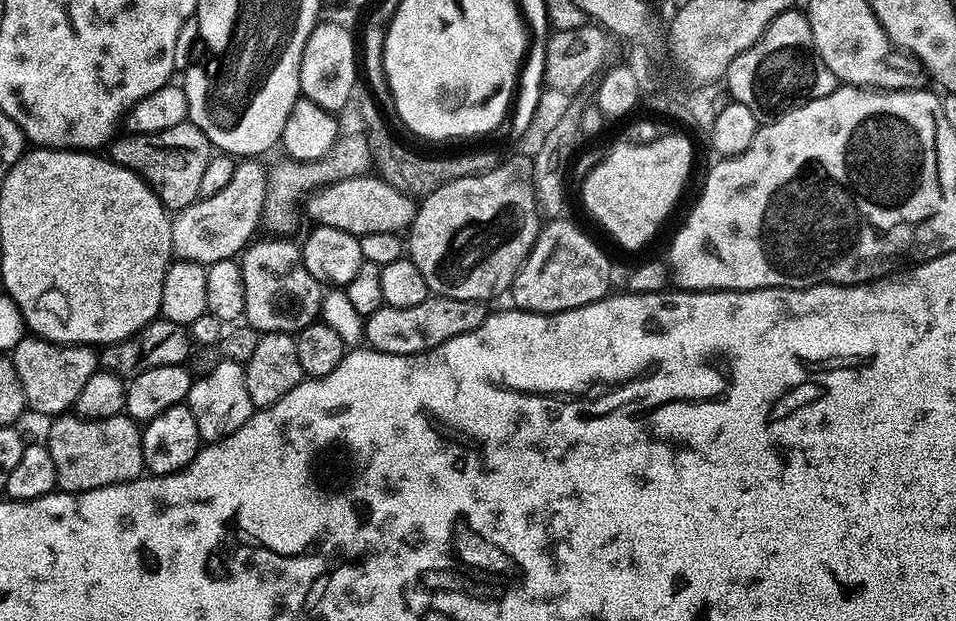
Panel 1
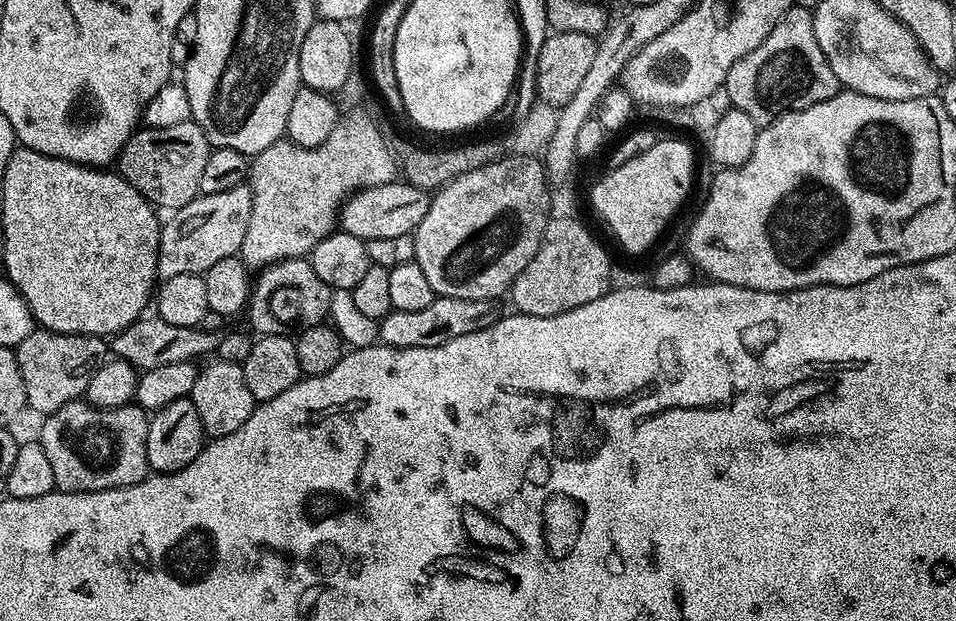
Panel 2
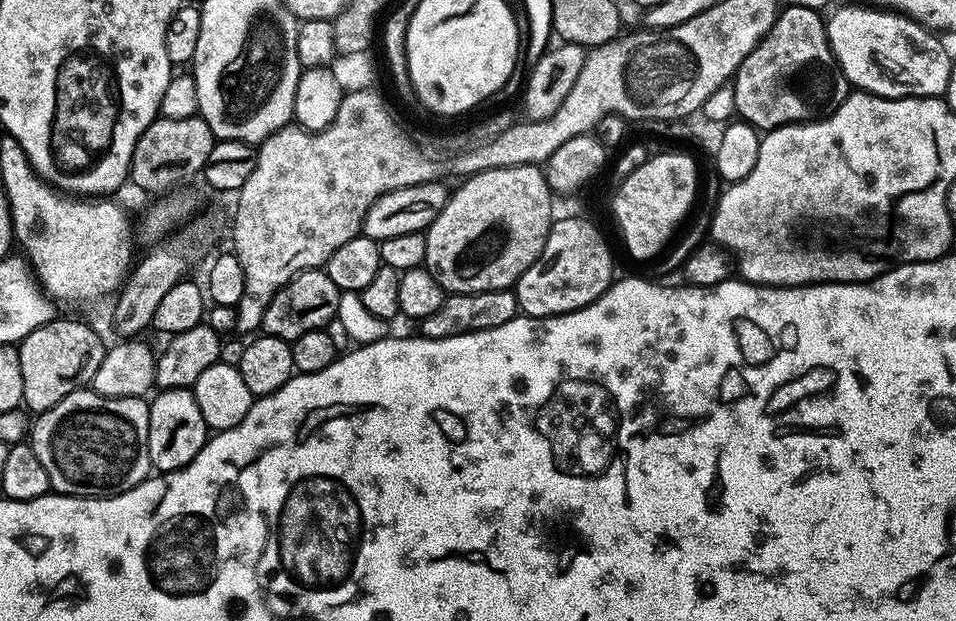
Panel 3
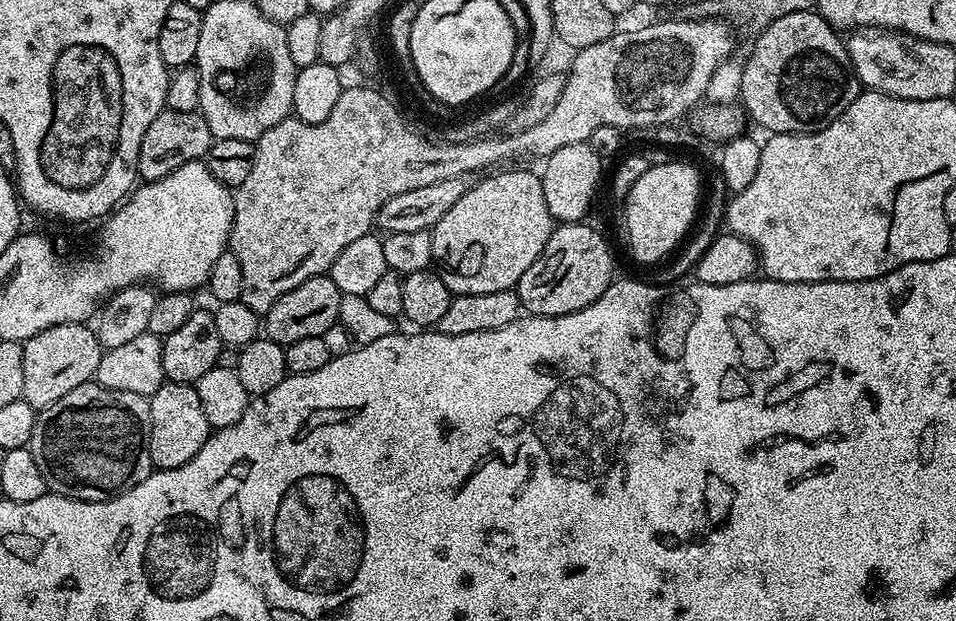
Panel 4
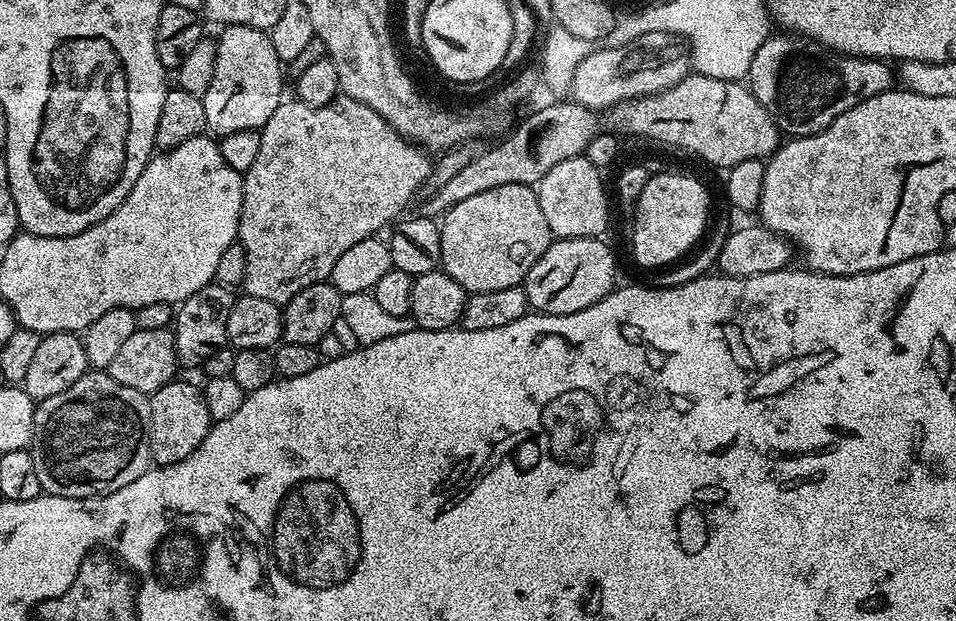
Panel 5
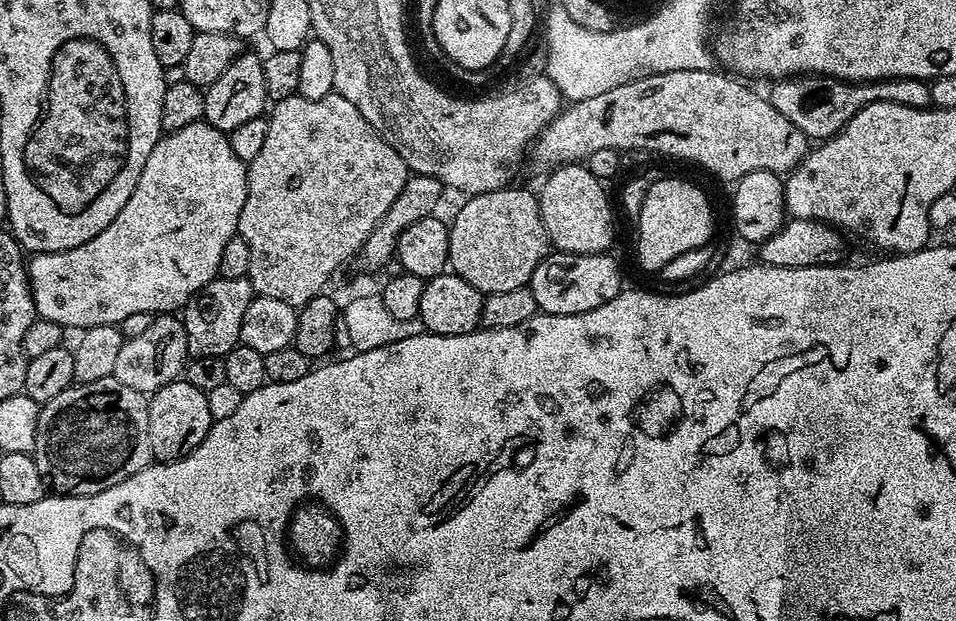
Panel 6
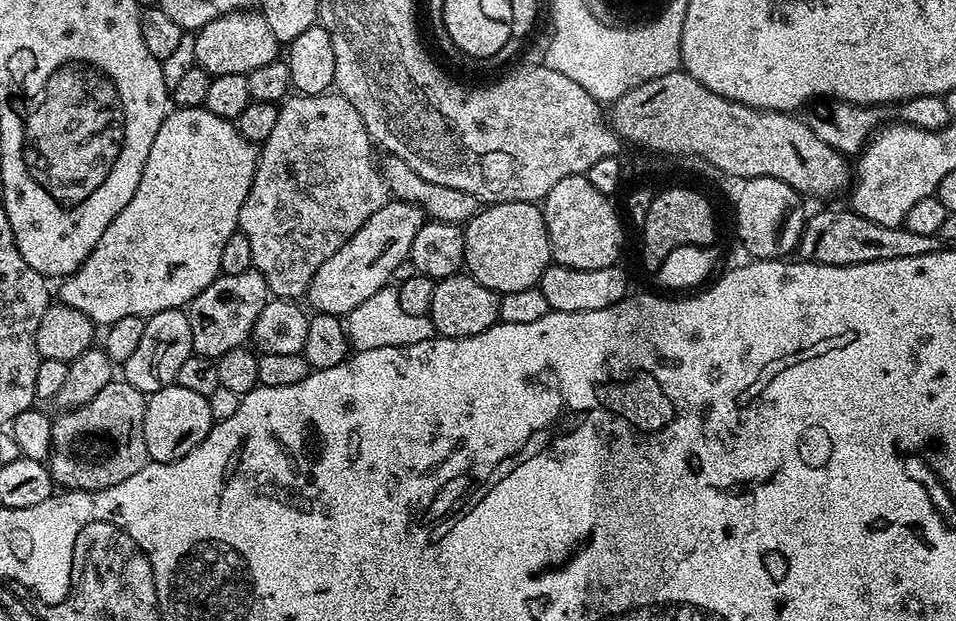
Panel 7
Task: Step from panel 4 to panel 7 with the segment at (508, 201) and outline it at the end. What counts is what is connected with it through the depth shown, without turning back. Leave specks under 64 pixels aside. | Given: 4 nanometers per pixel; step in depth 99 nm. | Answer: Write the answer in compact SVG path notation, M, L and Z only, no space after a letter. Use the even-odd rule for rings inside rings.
M502 202L481 207L471 216L464 229L464 268L482 286L498 293L537 287L542 274L553 263L552 247L544 221L544 209L536 202Z

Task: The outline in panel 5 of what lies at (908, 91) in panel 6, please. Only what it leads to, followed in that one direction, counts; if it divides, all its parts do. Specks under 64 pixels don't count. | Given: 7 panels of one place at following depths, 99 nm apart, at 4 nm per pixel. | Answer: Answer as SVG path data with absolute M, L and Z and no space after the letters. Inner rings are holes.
M792 34L776 35L769 35L762 46L758 46L758 54L754 54L754 62L750 62L746 84L751 88L754 98L758 98L758 102L762 102L764 109L774 118L781 133L789 137L818 134L826 130L826 126L830 126L838 114L854 110L858 102L866 102L866 98L874 98L874 94L891 92L897 87L897 73L885 61L869 60L863 56L845 56L843 52L833 52L832 49L817 44L815 40L797 38Z

